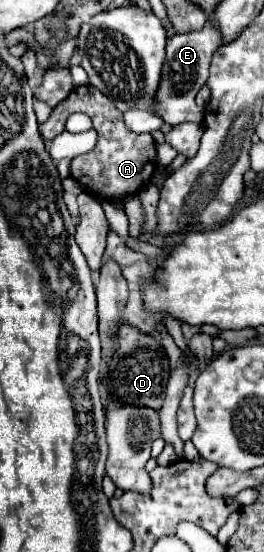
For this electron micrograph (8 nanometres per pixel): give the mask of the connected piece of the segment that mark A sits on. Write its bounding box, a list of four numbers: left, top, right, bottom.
[39,86,159,202]

